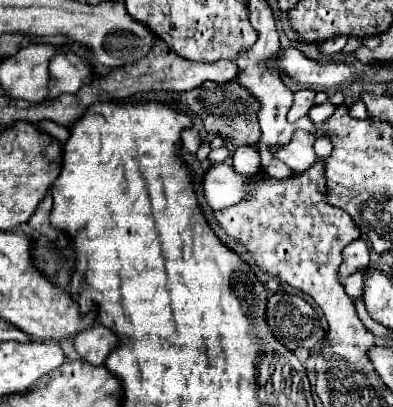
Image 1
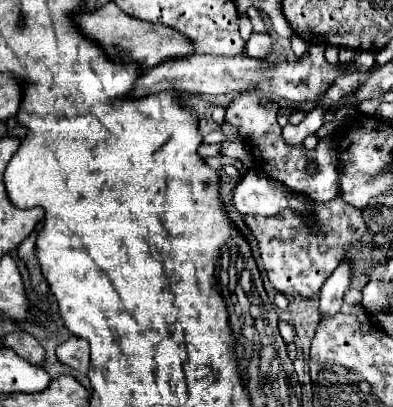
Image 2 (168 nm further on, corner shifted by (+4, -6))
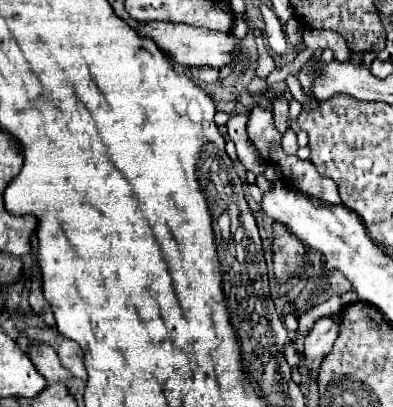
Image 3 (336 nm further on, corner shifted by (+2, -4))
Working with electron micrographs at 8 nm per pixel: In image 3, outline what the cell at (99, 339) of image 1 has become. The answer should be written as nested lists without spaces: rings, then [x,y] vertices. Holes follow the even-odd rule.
[[[63,340],[61,346],[57,348],[57,354],[59,354],[59,360],[61,364],[77,378],[81,380],[87,380],[87,370],[85,370],[85,364],[83,364],[83,348],[77,344],[77,342],[71,342],[71,340]]]

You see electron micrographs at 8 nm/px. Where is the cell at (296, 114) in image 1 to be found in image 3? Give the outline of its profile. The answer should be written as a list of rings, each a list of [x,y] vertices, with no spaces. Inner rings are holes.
[[[275,98],[271,110],[273,110],[277,130],[285,132],[287,130],[287,118],[289,118],[289,102],[285,98]]]

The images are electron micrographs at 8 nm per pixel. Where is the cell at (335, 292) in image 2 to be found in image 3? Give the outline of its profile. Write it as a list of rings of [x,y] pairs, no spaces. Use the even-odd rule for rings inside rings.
[[[333,316],[319,318],[315,322],[315,326],[311,328],[311,332],[307,334],[303,352],[305,352],[307,368],[313,378],[317,378],[319,364],[331,352],[333,342],[337,340],[337,334],[339,334],[339,324],[335,322]]]

